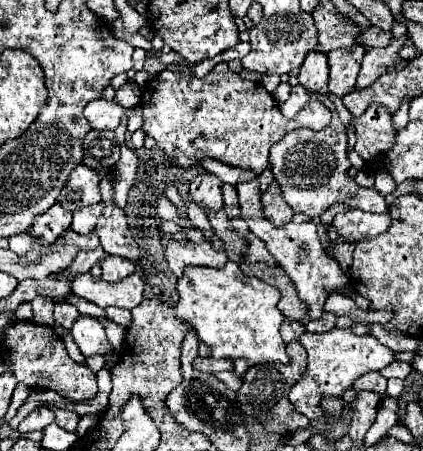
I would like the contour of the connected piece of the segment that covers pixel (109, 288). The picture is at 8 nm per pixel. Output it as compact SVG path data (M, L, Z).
M135 270L135 274L127 276L121 282L105 282L101 278L93 278L89 272L81 274L77 278L71 280L71 292L101 306L117 306L117 308L125 308L131 310L141 302L145 290L145 272L143 270Z

